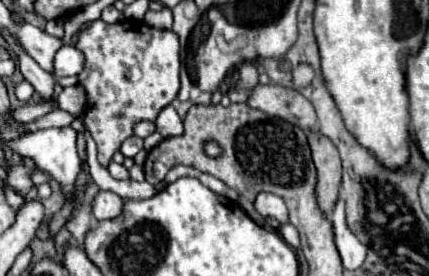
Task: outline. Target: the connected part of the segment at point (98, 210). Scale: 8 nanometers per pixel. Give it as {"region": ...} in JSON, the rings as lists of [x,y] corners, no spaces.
{"region":[[[100,191],[92,203],[92,215],[98,221],[116,219],[122,213],[122,209],[124,209],[124,199],[118,197],[116,193],[110,193],[110,191]]]}

